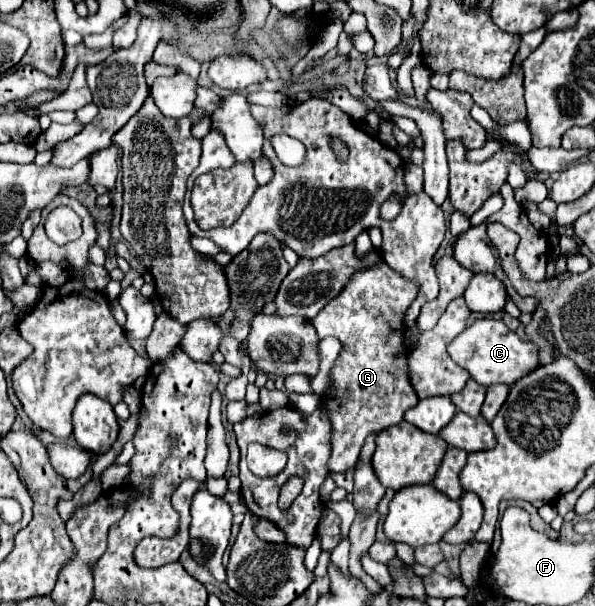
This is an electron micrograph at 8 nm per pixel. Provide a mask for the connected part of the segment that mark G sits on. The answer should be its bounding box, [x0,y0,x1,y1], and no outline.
[313,263,419,473]

